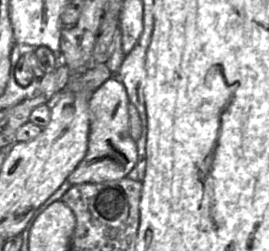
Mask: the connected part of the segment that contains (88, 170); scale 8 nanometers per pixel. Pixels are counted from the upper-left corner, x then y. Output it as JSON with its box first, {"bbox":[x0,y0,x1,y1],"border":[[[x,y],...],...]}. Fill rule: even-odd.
{"bbox":[66,76,137,185],"border":[[[114,76],[94,91],[89,100],[88,149],[82,161],[67,177],[66,181],[71,185],[119,180],[135,167],[137,143],[130,135],[129,103],[124,85]]]}

